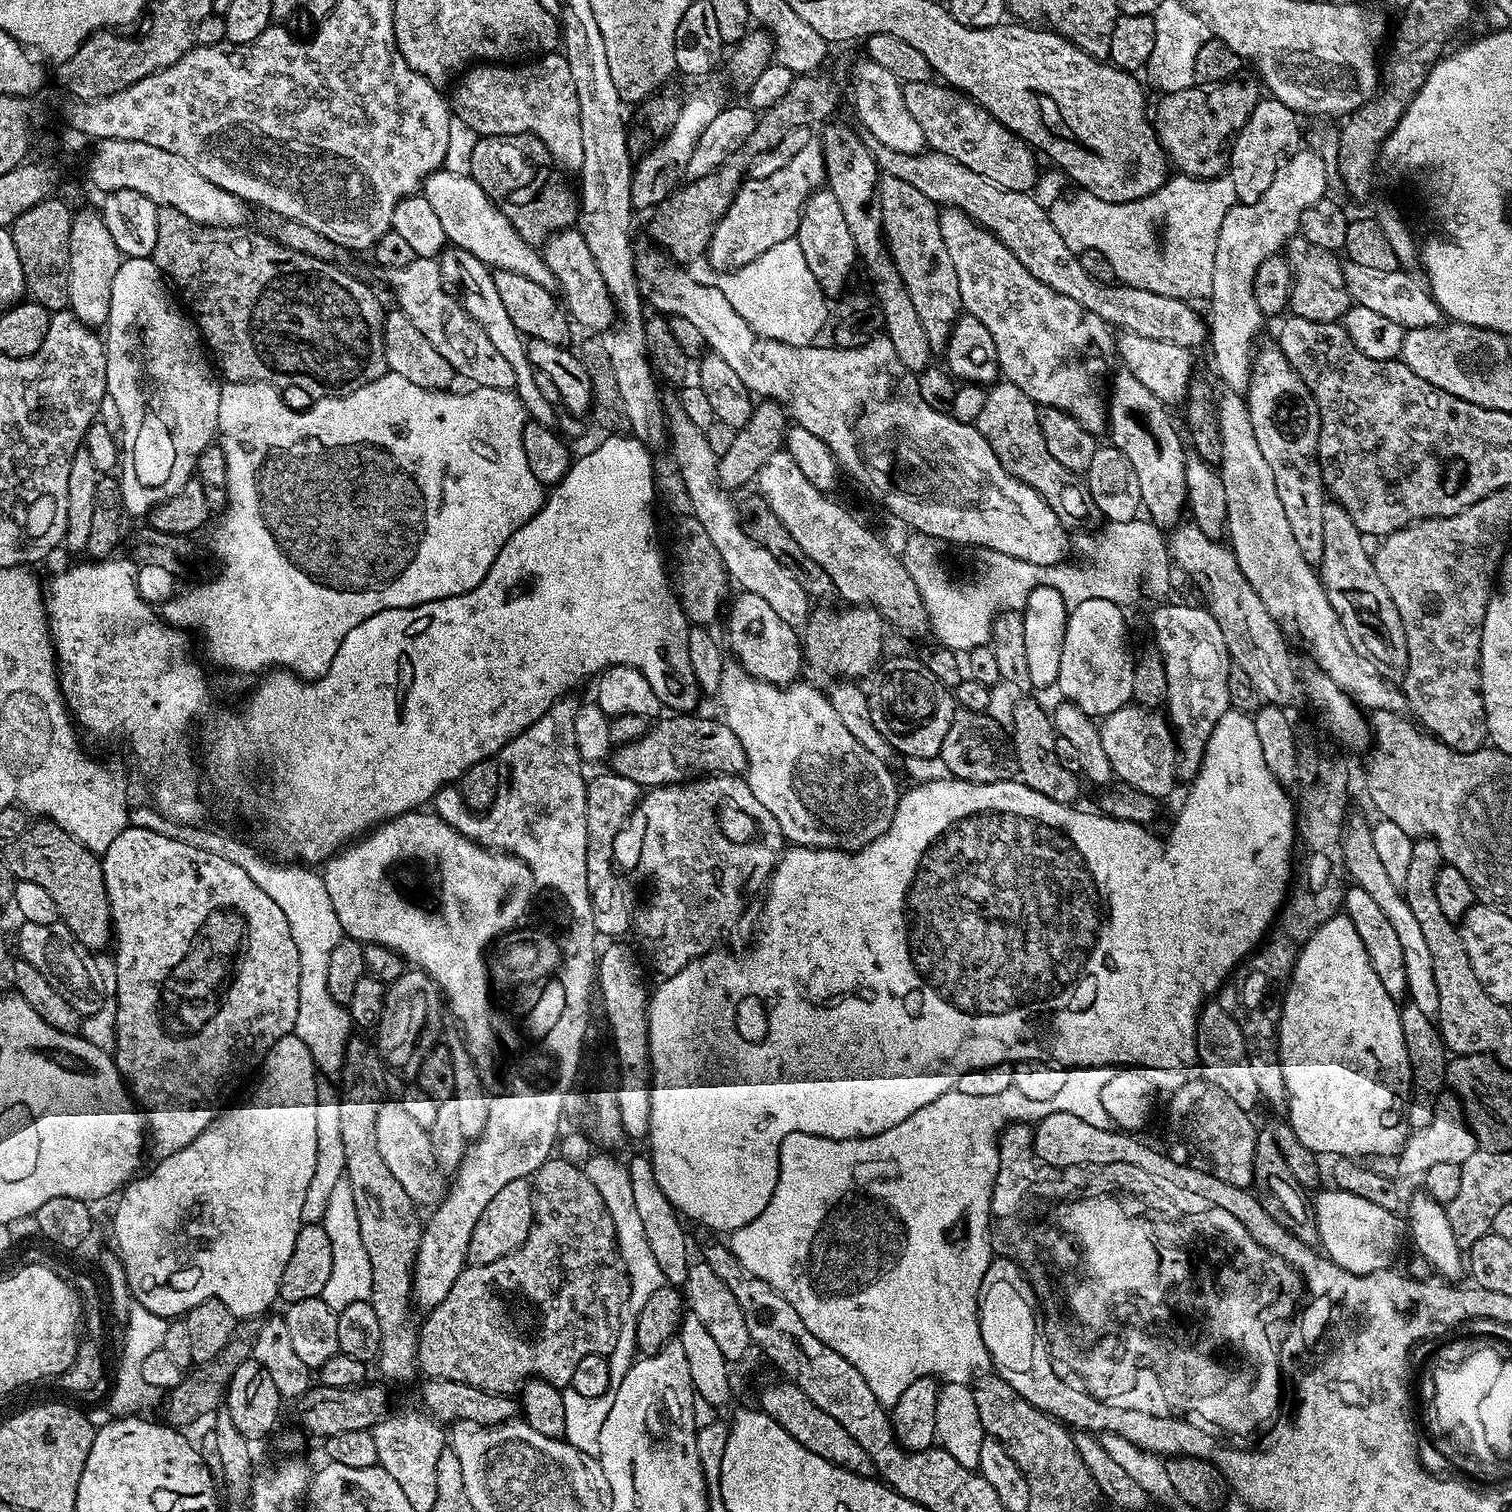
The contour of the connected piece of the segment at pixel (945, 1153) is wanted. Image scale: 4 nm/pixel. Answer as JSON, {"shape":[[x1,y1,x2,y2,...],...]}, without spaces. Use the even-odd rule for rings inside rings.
{"shape":[[1071,1067,1071,1068,1070,1068,1070,1069,1067,1069,1067,1070,1066,1070,1066,1079,1065,1079,1065,1084,1063,1084,1063,1085,1062,1085,1062,1087,1061,1087,1061,1089,1059,1089,1059,1090,1058,1090,1058,1093,1057,1093,1057,1094,1054,1094,1054,1096,1053,1096,1053,1097,1052,1097,1052,1098,1046,1098,1046,1100,1045,1100,1045,1101,1035,1101,1035,1099,1034,1099,1034,1098,1026,1098,1026,1094,1022,1094,1022,1090,1018,1090,1018,1089,1017,1089,1017,1088,1013,1088,1013,1087,1011,1087,1011,1088,1007,1088,1007,1089,1006,1089,1006,1090,1002,1090,1002,1094,990,1094,990,1095,989,1095,989,1096,987,1096,987,1097,986,1097,986,1098,974,1098,974,1094,962,1094,962,1093,961,1093,961,1092,957,1092,957,1091,955,1091,955,1090,953,1090,953,1091,950,1091,950,1092,947,1092,947,1093,946,1093,946,1094,942,1094,942,1095,941,1095,941,1096,940,1096,940,1097,939,1097,939,1098,938,1098,938,1099,937,1099,937,1100,935,1100,935,1101,934,1101,934,1102,930,1102,930,1106,922,1106,922,1110,914,1110,914,1114,910,1114,910,1118,906,1118,906,1122,898,1122,898,1126,890,1126,890,1130,886,1130,886,1131,885,1131,885,1132,883,1132,883,1133,882,1133,882,1134,878,1134,878,1135,877,1135,877,1136,863,1136,863,1138,862,1138,862,1139,860,1139,860,1140,835,1140,835,1139,834,1139,834,1138,826,1138,826,1137,825,1137,825,1136,815,1136,815,1135,814,1135,814,1134,806,1134,806,1133,805,1133,805,1132,791,1132,791,1133,790,1133,790,1134,786,1134,786,1138,782,1138,782,1142,781,1142,781,1143,780,1143,780,1169,779,1169,779,1170,778,1170,778,1186,774,1186,774,1194,773,1194,773,1195,772,1195,772,1197,771,1197,771,1198,770,1198,770,1202,766,1202,766,1210,762,1210,762,1214,758,1214,758,1218,754,1218,754,1222,750,1222,750,1223,749,1223,749,1224,747,1224,747,1225,746,1225,746,1226,742,1226,742,1227,741,1227,741,1228,740,1228,740,1229,738,1229,738,1230,737,1230,737,1232,733,1232,733,1233,731,1233,731,1236,730,1236,730,1247,731,1247,731,1249,732,1249,732,1253,733,1253,733,1254,734,1254,734,1258,735,1258,735,1259,736,1259,736,1260,737,1260,737,1261,738,1261,738,1262,739,1262,739,1263,740,1263,740,1264,741,1264,741,1265,742,1265,742,1266,746,1266,746,1270,750,1270,750,1271,751,1271,751,1272,755,1272,755,1273,757,1273,757,1274,759,1274,759,1276,761,1276,761,1278,763,1278,763,1279,764,1279,764,1280,765,1280,765,1281,766,1281,766,1282,767,1282,767,1284,769,1284,769,1286,770,1286,770,1287,772,1287,772,1289,774,1289,774,1291,775,1291,775,1292,776,1292,776,1293,778,1293,778,1294,779,1294,779,1295,780,1295,780,1296,781,1296,781,1297,782,1297,782,1298,786,1298,786,1302,790,1302,790,1306,794,1306,794,1310,798,1310,798,1318,802,1318,802,1322,804,1322,804,1323,805,1323,805,1324,806,1324,806,1327,807,1327,807,1329,809,1329,809,1330,810,1330,810,1333,812,1333,812,1334,814,1334,814,1337,815,1337,815,1338,818,1338,818,1339,820,1339,820,1340,821,1340,821,1342,823,1342,823,1343,826,1343,826,1344,828,1344,828,1345,829,1345,829,1346,830,1346,830,1348,831,1348,831,1350,836,1350,836,1351,837,1351,837,1352,838,1352,838,1354,840,1354,840,1355,841,1355,841,1356,843,1356,843,1358,846,1358,846,1361,847,1361,847,1362,850,1362,850,1365,851,1365,851,1366,854,1366,854,1367,857,1367,857,1368,858,1368,858,1372,859,1372,859,1373,860,1373,860,1374,862,1374,862,1378,866,1378,866,1386,870,1386,870,1390,874,1390,874,1398,878,1398,878,1402,879,1402,879,1403,880,1403,880,1404,882,1404,882,1405,885,1405,885,1406,891,1406,891,1405,893,1405,893,1404,896,1404,896,1403,897,1403,897,1402,898,1402,898,1398,902,1398,902,1393,903,1393,903,1392,904,1392,904,1391,906,1391,906,1389,907,1389,907,1388,908,1388,908,1387,910,1387,910,1385,911,1385,911,1384,913,1384,913,1383,914,1383,914,1382,918,1382,918,1378,922,1378,922,1377,923,1377,923,1376,931,1376,931,1377,933,1377,933,1378,941,1378,941,1377,940,1377,940,1376,948,1376,948,1375,950,1375,950,1374,951,1374,951,1372,953,1372,953,1374,954,1374,954,1375,956,1375,956,1376,953,1376,953,1377,954,1377,954,1380,955,1380,955,1383,958,1383,958,1384,967,1384,967,1385,971,1385,971,1384,972,1384,972,1383,973,1383,973,1381,975,1381,975,1380,976,1380,976,1379,977,1379,977,1376,978,1376,978,1373,979,1373,979,1372,980,1372,980,1371,981,1371,981,1370,988,1370,988,1369,991,1369,991,1368,992,1368,992,1367,993,1367,993,1363,992,1363,992,1358,991,1358,991,1356,989,1356,989,1355,988,1355,988,1351,987,1351,987,1350,986,1350,986,1342,982,1342,982,1334,981,1334,981,1333,980,1333,980,1301,981,1301,981,1299,982,1299,982,1293,981,1293,981,1291,980,1291,980,1287,981,1287,981,1286,982,1286,982,1278,983,1278,983,1277,984,1277,984,1275,985,1275,985,1274,986,1274,986,1270,987,1270,987,1269,988,1269,988,1267,990,1267,990,1266,991,1266,991,1264,992,1264,992,1262,993,1262,993,1259,994,1259,994,1253,993,1253,993,1248,992,1248,992,1240,991,1240,991,1222,992,1222,992,1217,993,1217,993,1215,992,1215,992,1187,993,1187,993,1186,994,1186,994,1182,995,1182,995,1181,996,1181,996,1175,997,1175,997,1174,998,1174,998,1158,999,1158,999,1157,1000,1157,1000,1142,999,1142,999,1139,1000,1139,1000,1133,1001,1133,1001,1132,1003,1132,1003,1131,1004,1131,1004,1129,1005,1129,1005,1128,1007,1128,1007,1127,1008,1127,1008,1125,1009,1125,1009,1124,1017,1124,1017,1123,1031,1123,1031,1124,1037,1124,1037,1123,1039,1123,1039,1122,1041,1122,1041,1121,1042,1121,1042,1120,1044,1120,1044,1119,1045,1119,1045,1118,1047,1118,1047,1117,1049,1117,1049,1116,1050,1116,1050,1114,1054,1114,1054,1113,1068,1113,1068,1114,1072,1114,1072,1115,1073,1115,1073,1116,1075,1116,1075,1117,1076,1117,1076,1118,1079,1118,1079,1119,1081,1119,1081,1120,1082,1120,1082,1122,1087,1122,1087,1123,1089,1123,1089,1125,1090,1125,1090,1126,1093,1126,1093,1127,1097,1127,1097,1128,1099,1128,1099,1129,1110,1129,1110,1128,1113,1128,1113,1127,1115,1127,1115,1125,1114,1125,1114,1122,1113,1122,1113,1120,1111,1120,1111,1118,1110,1118,1110,1114,1108,1114,1108,1112,1106,1112,1106,1109,1104,1109,1104,1105,1102,1105,1102,1098,1101,1098,1101,1094,1102,1094,1102,1090,1103,1090,1103,1088,1104,1088,1104,1086,1105,1086,1105,1084,1106,1084,1106,1082,1108,1082,1108,1080,1109,1080,1109,1078,1110,1078,1110,1076,1111,1076,1111,1075,1112,1075,1112,1072,1111,1072,1111,1069,1110,1069,1110,1068,1109,1068,1109,1067,1078,1067,1078,1068,1073,1068,1073,1067],[963,1216,964,1216,964,1220,965,1220,965,1222,966,1222,966,1223,968,1223,968,1240,969,1240,969,1242,970,1242,970,1243,972,1243,972,1244,973,1244,973,1248,960,1248,960,1249,956,1249,956,1248,952,1248,952,1244,951,1244,951,1242,950,1242,950,1241,948,1241,948,1231,950,1231,950,1230,951,1230,951,1228,952,1228,952,1227,954,1227,954,1226,955,1226,955,1224,956,1224,956,1223,958,1223,958,1222,959,1222,959,1220,960,1220,960,1219,962,1219,962,1218,963,1218]]}

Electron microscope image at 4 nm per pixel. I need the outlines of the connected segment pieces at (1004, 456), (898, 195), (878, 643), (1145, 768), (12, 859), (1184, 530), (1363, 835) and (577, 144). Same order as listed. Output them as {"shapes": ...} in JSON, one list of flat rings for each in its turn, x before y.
{"shapes":[[[997,382,986,391,986,402,978,414,975,426,990,442,990,450,1002,462,1002,466,1014,478,1018,478,1026,486,1030,486,1042,496,1044,501,1058,514,1065,529,1072,530,1076,520,1084,524,1088,520,1088,512,1093,511,1091,494,1085,481,1077,473,1066,470,1046,450,1046,440,1042,438,1042,430,1038,426,1038,405,1034,403,1018,386,1007,382]],[[885,175,880,177,880,201,888,253,902,276,910,302,914,302,914,310,918,310,918,318,922,318,922,330,930,338,933,353,943,353,952,324,962,315,962,305,954,261,946,251,946,242,942,242,938,205,926,198,922,190,914,190,910,182]],[[832,606,813,607,811,616,802,628,802,664,806,669,807,683,828,686,841,678,853,682,859,681,861,679,859,676,867,677,881,663,885,655,886,621,877,608,828,607]],[[1125,706,1103,717,1098,724,1102,750,1110,760,1112,775,1119,783,1134,786,1142,794,1168,796,1178,784,1176,775,1176,737,1163,715,1139,706]],[[40,818,29,823,28,829,21,836,7,841,3,848,2,857,9,864,10,870,14,872,17,880,35,882,37,886,45,888,50,894,50,898,54,898,54,906,58,906,60,920,72,931,74,938,78,938,78,942,82,942,82,946,88,948,89,953,100,954,107,944,109,947,114,936,112,915,106,898,100,856,93,849,82,846,82,842,75,840,71,832,62,831,58,825,47,818]],[[1181,522,1171,529,1167,545,1175,567,1179,571,1181,568,1200,587,1208,613,1222,630,1233,665,1254,682,1254,690,1261,701,1288,706,1292,695,1298,692,1298,672,1296,676,1292,652,1288,649,1289,637,1279,622,1270,618,1270,610,1262,606,1262,598,1258,598,1254,586,1246,582,1231,547,1219,539,1207,537,1193,522]],[[1354,814,1347,817,1342,837,1342,858,1344,859,1344,869,1348,871,1355,887,1366,890,1366,894,1374,897,1374,902,1386,913,1386,919,1394,925,1394,931,1398,933,1398,943,1402,946,1402,955,1406,961,1407,999,1414,1006,1418,1006,1418,1010,1422,1010,1422,1014,1433,1018,1438,1017,1438,982,1434,982,1434,962,1430,955,1430,949,1419,923,1410,911,1410,906,1404,901,1401,887,1390,882,1390,878,1382,866,1382,861,1378,859,1372,837,1372,824,1369,821,1366,822,1362,817,1354,816]],[[559,51,549,52,519,66,469,67,455,81,452,90,450,108,455,119,466,122,477,137,528,132,544,143,559,167,561,164,564,168,578,170,582,166,578,94,574,90,574,77,570,75,570,62,566,62]]]}

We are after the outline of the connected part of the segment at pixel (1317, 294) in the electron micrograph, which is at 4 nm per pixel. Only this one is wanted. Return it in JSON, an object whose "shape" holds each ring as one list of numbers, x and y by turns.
{"shape":[[1297,234,1286,245,1286,259,1292,268,1292,293,1288,299,1288,308,1291,315,1301,316,1310,322,1330,322,1335,324,1343,321,1349,308,1353,307,1353,302,1352,295,1346,290,1344,264,1341,257,1330,250,1322,250,1322,246,1314,246,1314,242,1306,242,1304,236]]}

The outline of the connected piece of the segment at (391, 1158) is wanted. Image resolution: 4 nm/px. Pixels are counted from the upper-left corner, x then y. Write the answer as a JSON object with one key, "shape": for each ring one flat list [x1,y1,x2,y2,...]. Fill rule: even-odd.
{"shape":[[385,1099,378,1110,376,1119,378,1134,378,1154,382,1154,382,1162,386,1162,386,1170,398,1178,402,1190,410,1197,413,1204,436,1206,446,1193,445,1173,440,1163,434,1158,434,1146,430,1146,428,1129,418,1126,399,1099]]}

